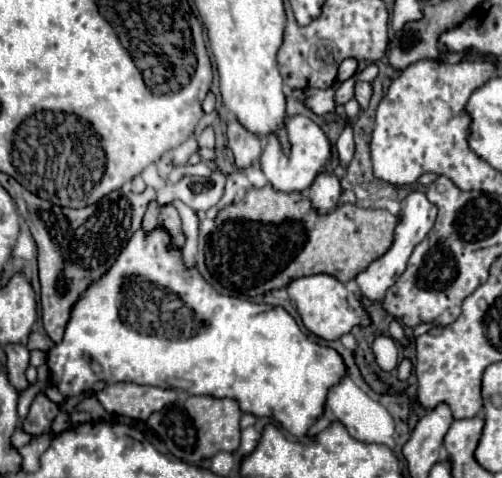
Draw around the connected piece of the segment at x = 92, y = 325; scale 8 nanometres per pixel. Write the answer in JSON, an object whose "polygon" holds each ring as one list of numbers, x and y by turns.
{"polygon":[[139,228,131,240,127,242,127,246,121,250,121,254,117,256,115,264,93,284,87,286,87,290,79,296,79,300,75,302,69,322,65,326,65,336,61,340,61,344,57,344,55,348,51,348,47,352,47,366,51,370,51,378,53,384,59,388,59,392,65,398,75,398,75,396,93,396,95,392,99,392,101,388,115,384,115,382,133,382,133,384,149,384,149,386,161,386,161,388,171,388,175,384,167,384,167,380,187,380,187,382,177,382,179,390,185,390,187,394,193,396,213,396,213,398,235,398,241,406,243,412,255,414,255,416,269,416,275,418,283,428,287,428,293,436,305,436,309,426,313,424,315,418,321,416,323,412,323,404,325,404,325,392,337,384,337,380,341,380,343,372,345,372,345,364,343,358,327,346,319,346,315,342,311,342,305,334,301,334,301,328,297,326,297,322,283,310,283,308,273,308,267,304,255,304,249,300,241,300,241,298,227,298,219,292,213,290,213,286,201,276,201,272,197,270,197,266,187,268,183,262,183,252,173,244,173,236,169,230,165,228,155,228,151,232,145,232,143,228]]}

